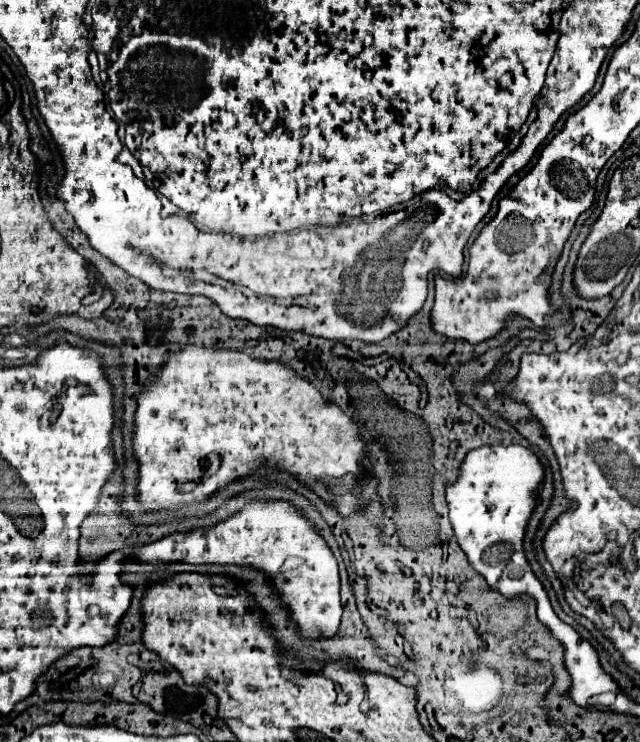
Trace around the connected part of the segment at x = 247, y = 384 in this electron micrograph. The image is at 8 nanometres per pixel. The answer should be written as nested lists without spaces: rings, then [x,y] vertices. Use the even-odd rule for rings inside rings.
[[[188,347],[174,353],[162,371],[148,379],[146,389],[138,397],[134,453],[140,461],[138,493],[144,511],[160,511],[162,507],[176,507],[180,503],[190,503],[192,499],[204,499],[262,463],[280,465],[316,489],[324,487],[316,481],[322,477],[340,479],[348,473],[360,475],[362,463],[368,459],[354,421],[336,405],[328,405],[306,379],[296,377],[294,371],[282,367],[278,361],[254,359],[238,351],[218,351],[210,347]],[[210,453],[218,455],[220,465],[216,471],[204,475],[202,465]],[[202,477],[202,487],[196,487],[196,491],[190,493],[182,493],[174,485],[174,481],[186,483]]]

